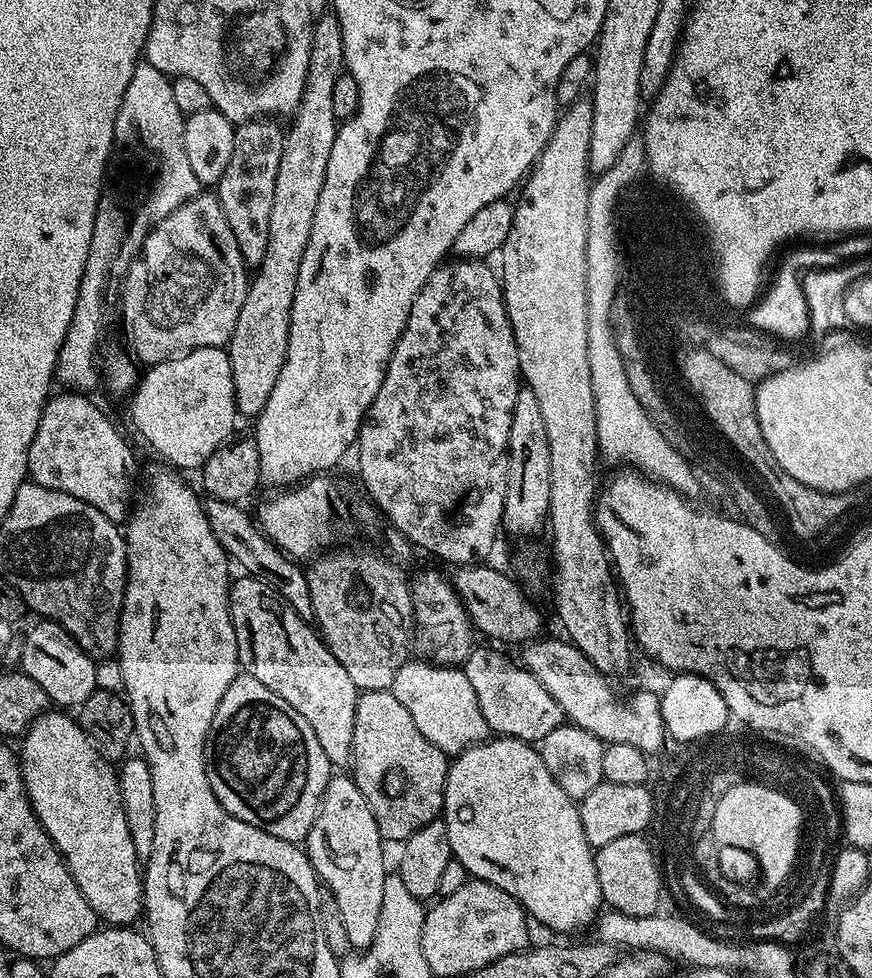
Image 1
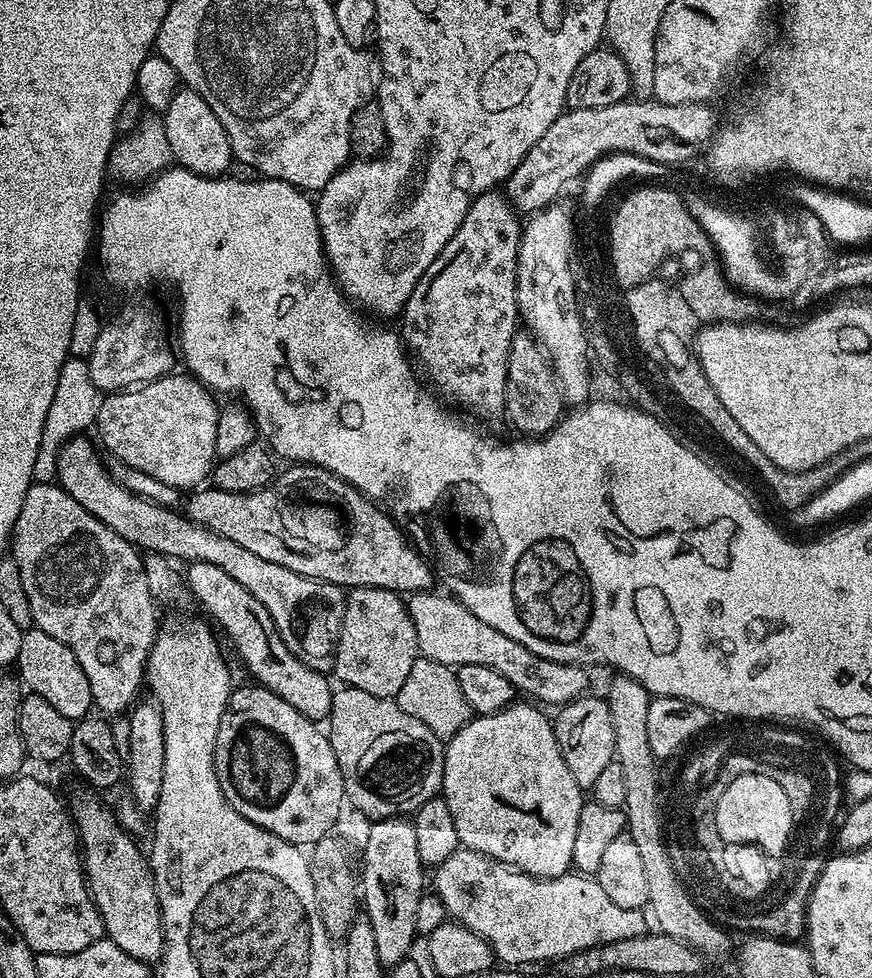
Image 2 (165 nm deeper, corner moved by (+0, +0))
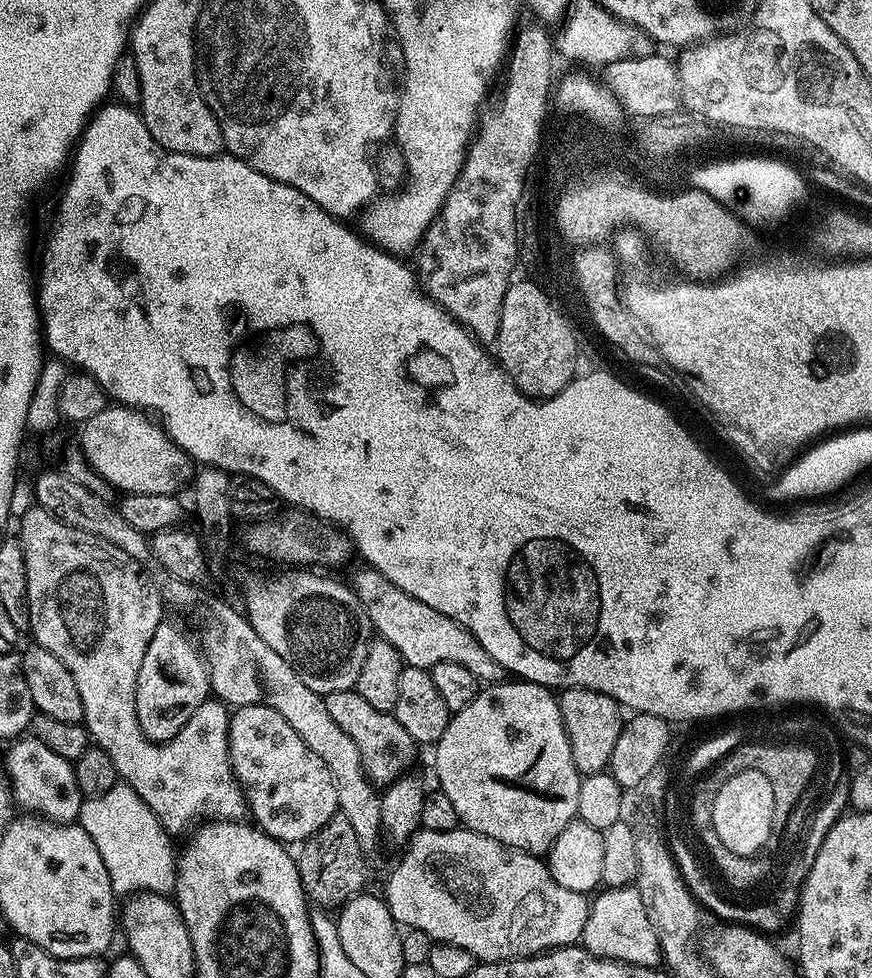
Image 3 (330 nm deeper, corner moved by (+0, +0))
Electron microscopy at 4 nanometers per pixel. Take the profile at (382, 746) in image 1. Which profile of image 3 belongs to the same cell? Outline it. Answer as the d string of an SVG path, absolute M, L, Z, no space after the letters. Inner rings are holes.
M354 690L331 692L326 697L326 703L330 718L338 724L342 734L346 734L346 738L358 746L360 766L371 783L373 780L379 786L393 784L411 769L408 767L416 760L418 745L413 736L406 732L406 726L402 726L402 722L398 722L392 712L374 710L374 706L370 706L370 702L366 702L366 698Z

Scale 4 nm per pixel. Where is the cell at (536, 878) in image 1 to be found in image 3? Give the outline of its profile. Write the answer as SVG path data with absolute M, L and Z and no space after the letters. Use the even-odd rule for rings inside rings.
M496 682L491 686L485 687L488 688L485 692L483 689L461 712L455 713L449 719L446 726L446 734L442 734L440 741L434 745L434 752L436 752L436 776L440 779L438 788L439 791L446 794L446 798L450 798L450 803L453 804L454 810L458 810L458 818L463 827L474 832L480 832L483 836L494 838L500 844L505 844L507 848L515 848L518 852L544 854L551 848L552 843L564 833L566 826L577 819L578 790L580 789L582 777L576 771L574 758L570 754L570 742L564 729L557 697L542 684L533 684L531 682L504 683Z

